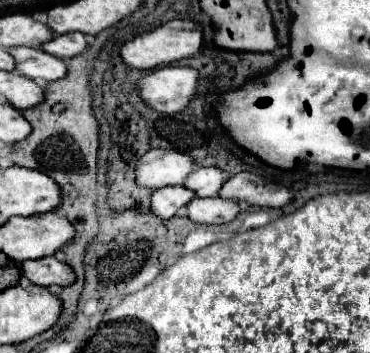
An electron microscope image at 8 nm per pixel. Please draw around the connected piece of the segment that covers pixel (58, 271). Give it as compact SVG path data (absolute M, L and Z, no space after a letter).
M55 256L27 260L21 264L21 270L23 270L23 276L37 286L51 286L51 284L69 286L71 282L75 282L73 268L65 262L59 262Z

